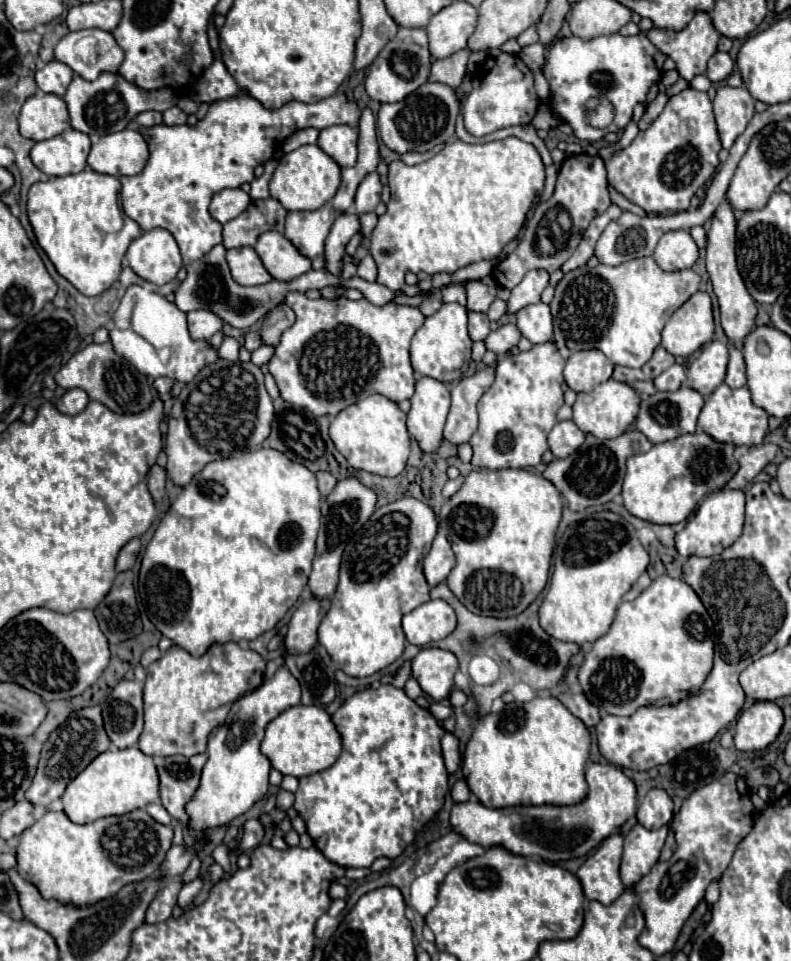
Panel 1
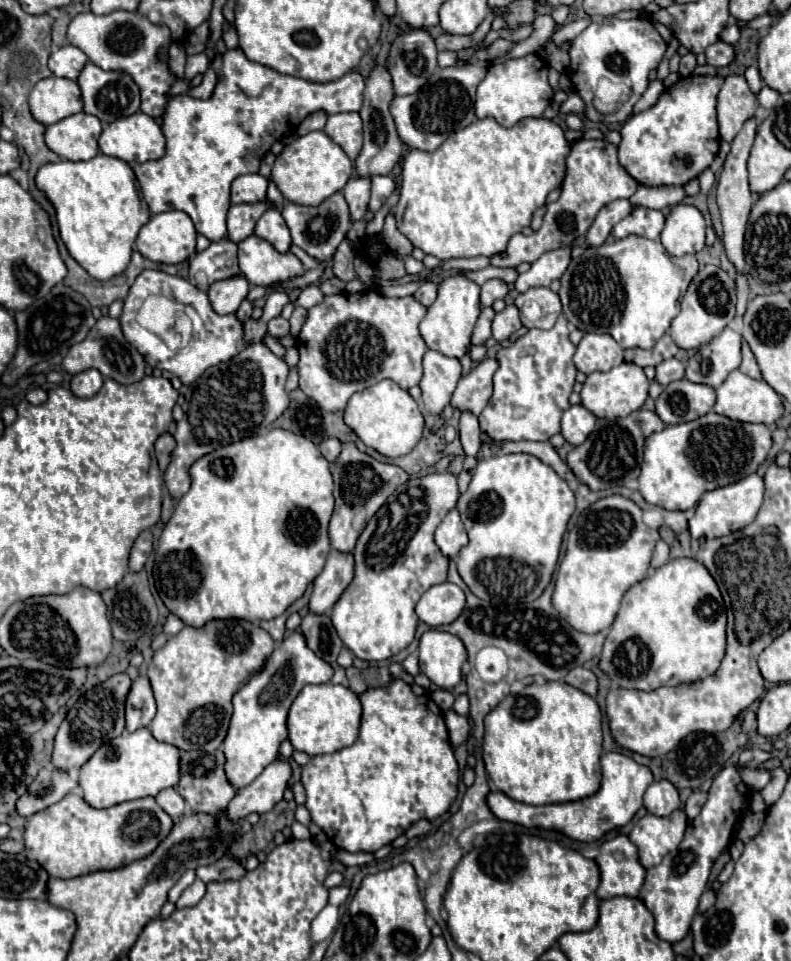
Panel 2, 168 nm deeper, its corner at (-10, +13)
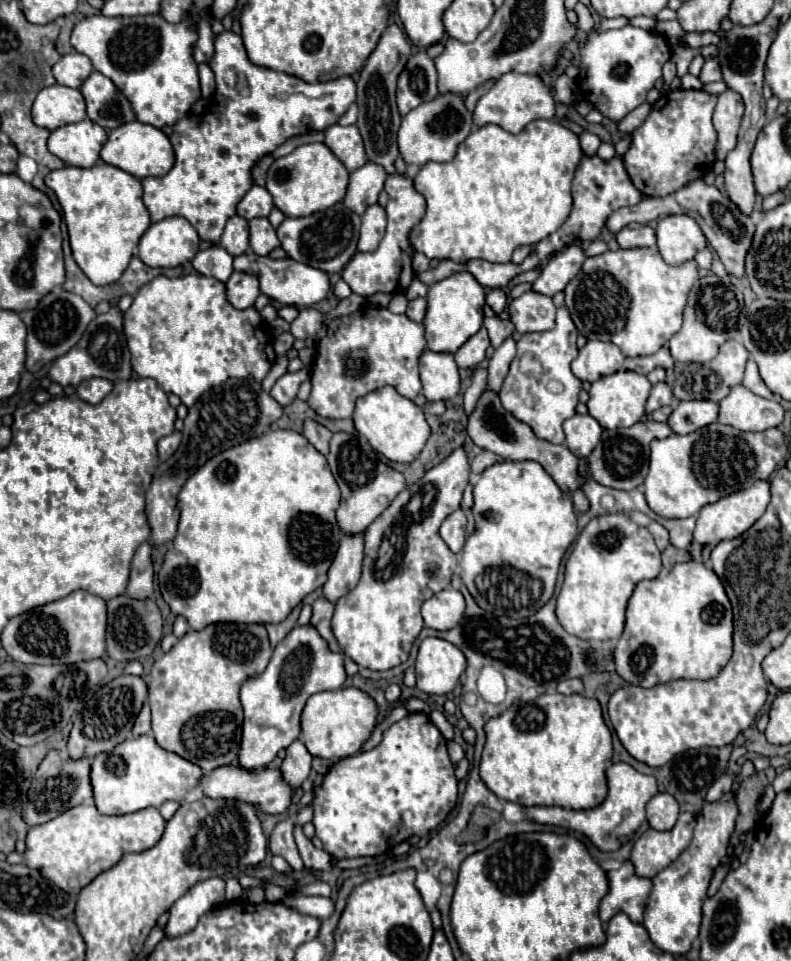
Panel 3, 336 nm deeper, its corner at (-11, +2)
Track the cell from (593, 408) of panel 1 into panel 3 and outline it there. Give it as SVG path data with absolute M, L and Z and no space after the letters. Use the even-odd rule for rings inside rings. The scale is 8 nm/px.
M618 371L614 375L602 377L592 383L590 387L590 399L588 399L588 411L590 415L604 427L604 429L618 429L618 427L632 427L644 417L644 405L650 395L650 381L646 375L640 375L636 371Z

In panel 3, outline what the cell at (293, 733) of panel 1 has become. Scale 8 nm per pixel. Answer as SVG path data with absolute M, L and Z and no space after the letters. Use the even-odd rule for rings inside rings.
M356 687L320 691L308 699L302 711L300 737L312 755L338 761L338 759L354 755L372 735L376 723L378 723L378 707L376 707L376 701L368 693Z

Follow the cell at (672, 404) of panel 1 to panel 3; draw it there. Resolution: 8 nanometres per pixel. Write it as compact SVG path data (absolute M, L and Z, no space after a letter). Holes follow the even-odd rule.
M680 401L672 411L668 425L674 433L686 435L702 429L718 419L718 403L714 401Z

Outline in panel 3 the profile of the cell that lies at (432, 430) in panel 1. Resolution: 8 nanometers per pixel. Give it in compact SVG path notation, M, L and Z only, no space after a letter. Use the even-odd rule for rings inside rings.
M426 349L420 357L420 379L428 401L446 401L460 389L458 365L452 353L434 353Z

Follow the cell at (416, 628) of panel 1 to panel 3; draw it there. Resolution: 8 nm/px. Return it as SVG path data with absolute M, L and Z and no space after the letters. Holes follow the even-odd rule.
M452 587L442 589L422 605L424 625L430 629L448 631L458 625L462 615L464 615L464 597L460 591Z

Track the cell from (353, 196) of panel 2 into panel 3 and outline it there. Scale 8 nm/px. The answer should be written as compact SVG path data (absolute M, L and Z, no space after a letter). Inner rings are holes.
M370 161L362 165L358 171L352 171L344 205L354 213L362 215L366 207L376 203L378 193L384 189L386 177L388 173L384 171L384 167L378 167L378 163L370 163Z

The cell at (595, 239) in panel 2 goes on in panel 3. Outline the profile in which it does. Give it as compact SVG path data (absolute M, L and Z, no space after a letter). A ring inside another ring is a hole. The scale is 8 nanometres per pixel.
M704 179L690 181L690 183L686 183L686 187L680 187L678 191L674 191L666 197L644 195L644 199L638 205L622 207L622 209L614 211L612 217L606 221L606 227L612 233L618 233L626 225L632 225L632 223L646 225L650 221L656 221L656 219L662 219L662 217L674 215L674 213L686 213L686 215L694 217L698 221L700 229L704 231L704 237L708 239L708 243L712 245L712 249L716 251L716 255L724 263L728 275L738 277L738 279L744 277L744 259L746 259L746 253L750 249L756 227L748 215L742 215L742 211L738 211L738 207L728 199L728 195L724 195L714 185L706 185Z

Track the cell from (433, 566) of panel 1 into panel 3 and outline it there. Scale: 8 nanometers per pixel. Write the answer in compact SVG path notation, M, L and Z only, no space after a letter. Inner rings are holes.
M462 507L444 519L444 523L440 527L440 535L442 535L444 543L454 553L458 553L464 547L464 543L466 543L466 515L464 515Z

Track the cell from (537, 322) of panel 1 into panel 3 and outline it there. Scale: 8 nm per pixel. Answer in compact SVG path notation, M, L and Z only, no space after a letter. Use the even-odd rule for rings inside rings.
M526 291L518 299L512 299L510 303L510 317L520 333L552 329L554 315L556 307L552 299L536 291Z

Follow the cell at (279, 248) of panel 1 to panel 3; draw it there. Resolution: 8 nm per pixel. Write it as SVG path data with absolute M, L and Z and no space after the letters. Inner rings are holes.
M250 219L248 231L250 231L250 249L256 255L268 255L272 249L280 247L276 231L268 219Z

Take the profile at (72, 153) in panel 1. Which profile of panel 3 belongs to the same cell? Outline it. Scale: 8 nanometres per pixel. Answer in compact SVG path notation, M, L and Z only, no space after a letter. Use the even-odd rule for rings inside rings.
M84 119L80 123L64 125L52 131L48 139L48 149L66 165L92 167L98 161L100 149L106 139L106 129L90 119Z

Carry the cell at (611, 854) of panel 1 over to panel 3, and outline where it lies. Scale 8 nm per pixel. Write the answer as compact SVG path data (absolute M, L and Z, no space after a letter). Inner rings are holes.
M624 861L620 869L610 871L608 879L610 879L610 891L600 903L600 919L608 923L616 913L626 913L630 921L640 923L646 899L652 891L652 881L636 877L634 865L630 861Z

